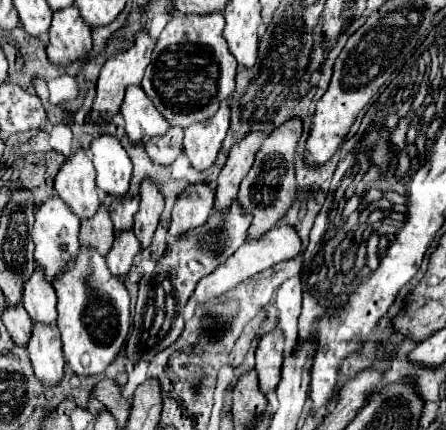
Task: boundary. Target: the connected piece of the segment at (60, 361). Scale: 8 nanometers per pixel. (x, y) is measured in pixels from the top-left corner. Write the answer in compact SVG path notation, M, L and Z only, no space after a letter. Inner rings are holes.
M34 323L32 339L28 343L28 353L30 353L34 373L42 381L42 385L46 389L58 387L62 383L64 365L66 365L58 327Z

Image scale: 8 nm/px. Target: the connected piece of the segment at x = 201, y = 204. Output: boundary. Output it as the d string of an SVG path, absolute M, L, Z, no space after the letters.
M206 183L190 185L176 201L172 211L172 223L168 229L170 243L186 237L186 233L194 227L202 227L214 207L214 193Z

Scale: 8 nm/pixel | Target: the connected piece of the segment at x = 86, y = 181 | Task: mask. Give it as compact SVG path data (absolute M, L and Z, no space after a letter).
M78 151L62 163L54 179L54 189L58 197L80 219L92 219L102 205L102 195L96 189L94 177L96 171L92 159L84 151Z

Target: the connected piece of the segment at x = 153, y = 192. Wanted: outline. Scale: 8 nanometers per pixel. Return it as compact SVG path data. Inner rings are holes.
M144 181L140 187L140 209L136 213L136 227L134 227L134 233L142 249L148 249L152 243L162 209L164 209L164 197L160 195L158 187L152 181Z

